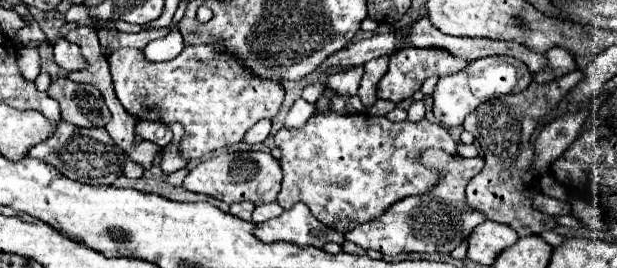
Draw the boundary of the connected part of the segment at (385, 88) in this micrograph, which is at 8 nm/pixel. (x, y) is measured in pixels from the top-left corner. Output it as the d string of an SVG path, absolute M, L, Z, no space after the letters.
M406 45L404 49L398 49L396 53L390 55L390 65L386 75L378 81L376 85L376 95L378 99L386 99L386 101L394 101L400 103L404 99L410 99L416 91L420 91L422 83L428 77L444 77L444 75L452 75L458 73L462 69L466 69L470 65L470 61L466 59L458 59L452 53L444 51L444 49L436 49L436 47L426 47L426 49L418 49L414 45Z

